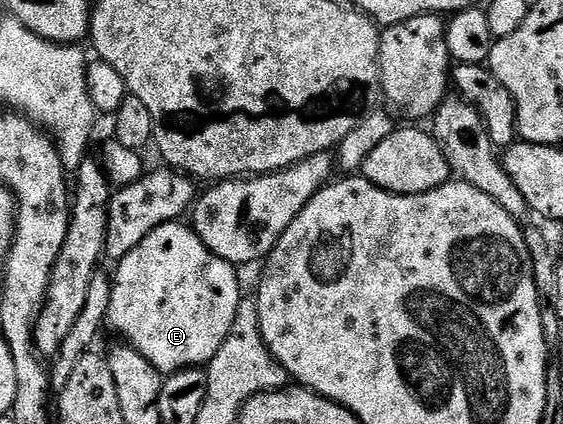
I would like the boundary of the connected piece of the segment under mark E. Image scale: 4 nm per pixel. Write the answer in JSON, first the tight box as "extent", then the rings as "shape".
{"extent":[106,221,244,375],"shape":[[[167,221],[165,225],[156,227],[156,231],[152,231],[148,234],[135,249],[128,251],[128,255],[124,255],[120,258],[117,262],[118,270],[112,273],[112,303],[108,307],[108,315],[106,316],[109,328],[114,328],[115,331],[122,336],[119,338],[121,338],[125,344],[130,345],[136,351],[140,351],[140,355],[144,355],[144,359],[148,359],[148,363],[152,363],[152,367],[156,367],[159,373],[163,375],[169,375],[181,369],[193,369],[195,367],[205,367],[209,365],[210,360],[216,355],[216,351],[220,351],[224,339],[228,339],[228,331],[232,331],[232,323],[236,323],[236,311],[240,307],[240,303],[244,300],[242,285],[238,282],[239,270],[235,268],[235,266],[229,265],[224,259],[217,257],[216,254],[197,237],[189,224],[182,224],[186,223]]]}

